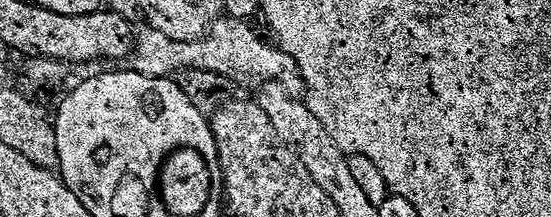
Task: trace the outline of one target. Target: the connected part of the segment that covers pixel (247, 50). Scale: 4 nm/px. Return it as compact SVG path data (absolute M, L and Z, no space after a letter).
M223 18L217 20L210 28L209 34L203 40L193 40L192 42L178 42L168 38L168 34L162 34L155 30L146 30L146 33L139 35L136 40L136 51L129 57L129 71L139 72L145 76L161 76L163 78L173 77L188 70L212 70L221 76L237 78L243 76L246 80L258 80L257 82L273 82L283 84L290 92L298 94L303 91L304 85L302 75L298 72L298 67L294 59L286 53L283 48L275 46L273 43L265 44L252 29L245 19Z

